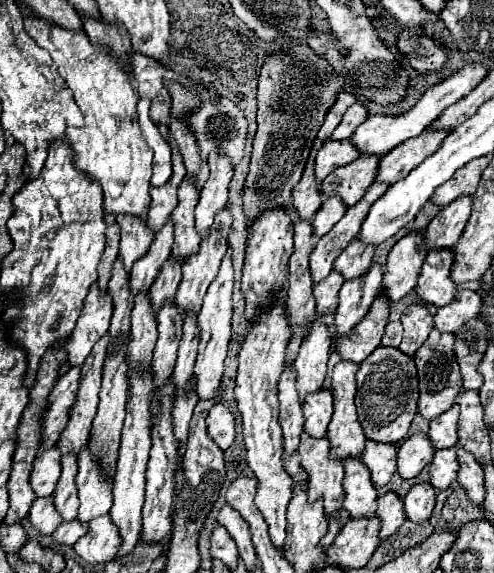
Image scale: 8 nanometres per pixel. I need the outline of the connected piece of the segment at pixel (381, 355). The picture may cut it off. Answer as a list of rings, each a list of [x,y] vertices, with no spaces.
[[[380,345],[360,363],[356,383],[358,383],[356,413],[366,439],[378,443],[402,441],[416,415],[418,403],[418,379],[414,359],[404,355],[400,349]]]

